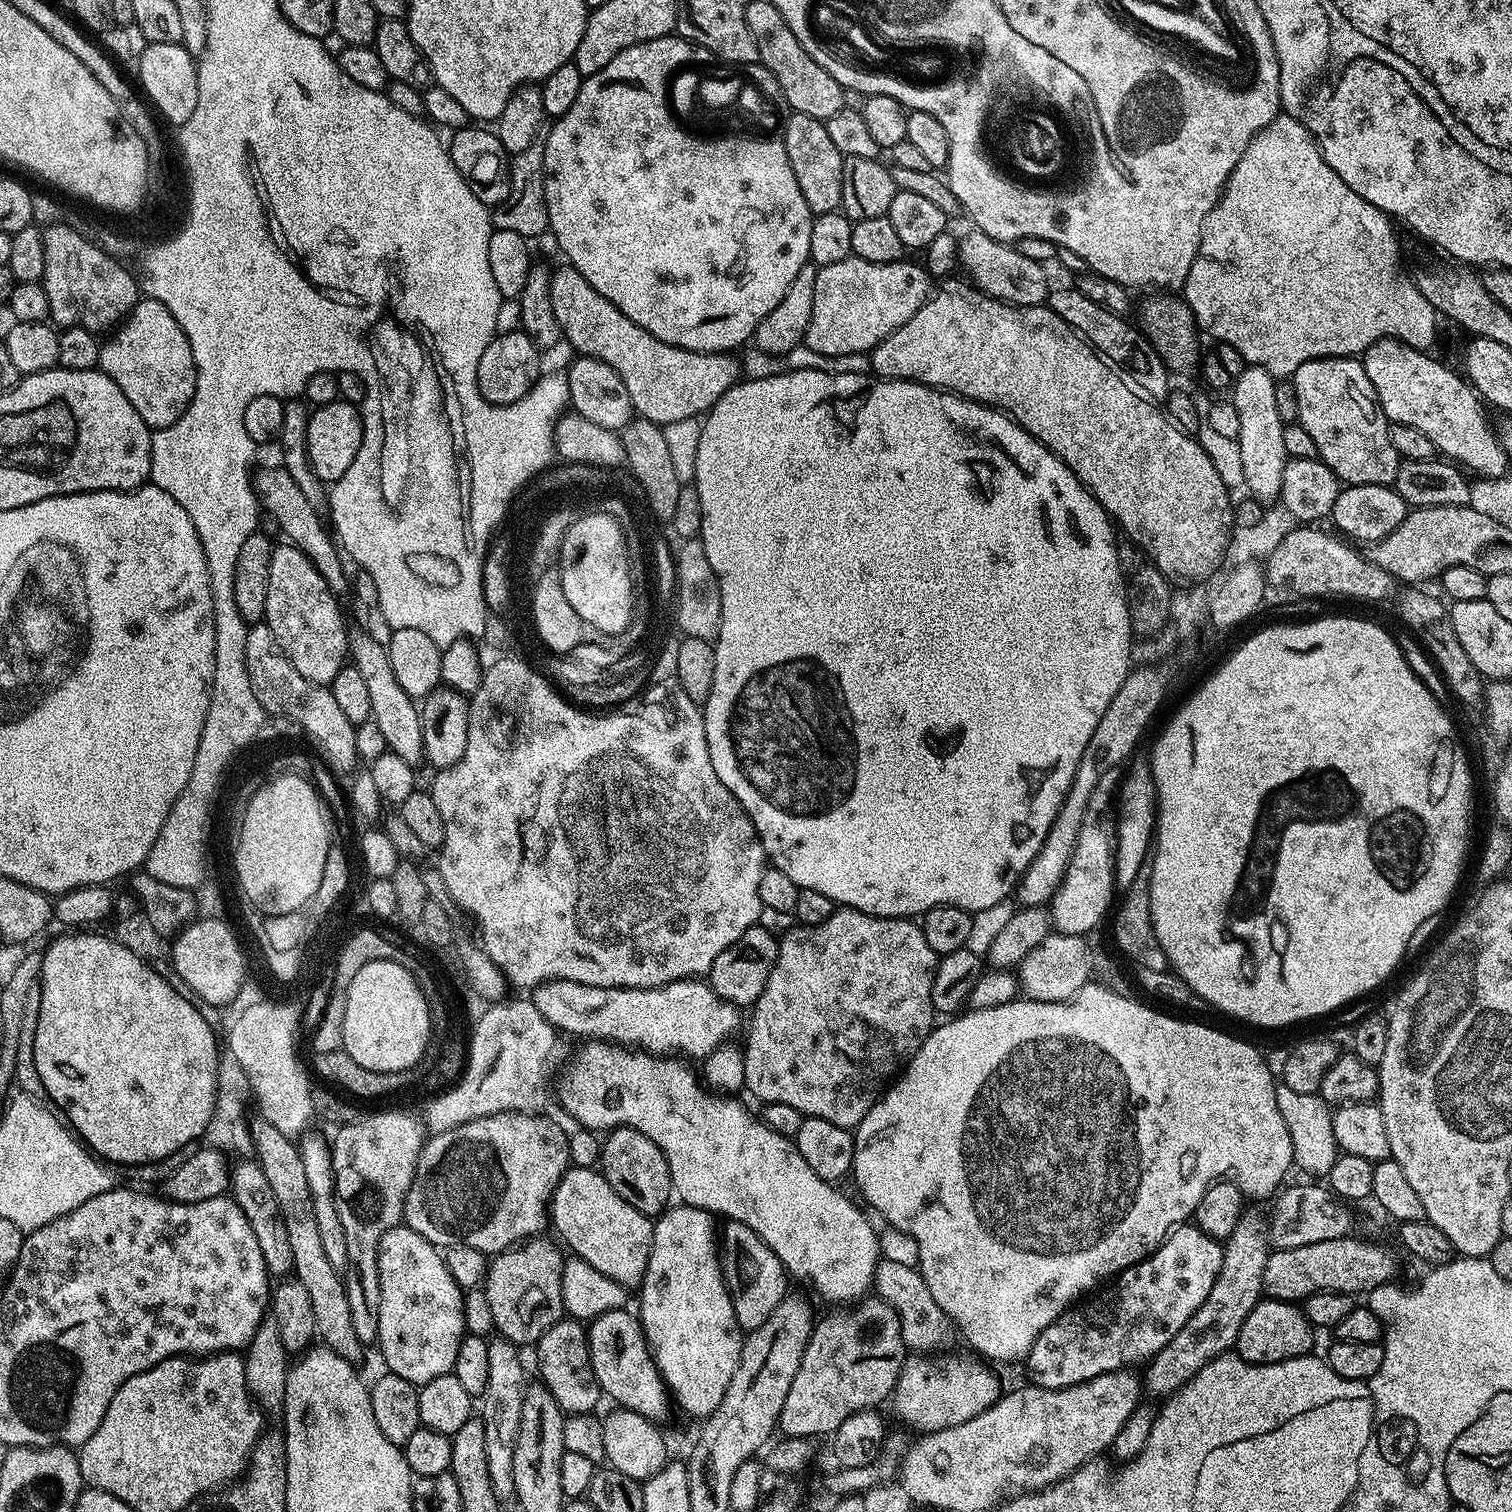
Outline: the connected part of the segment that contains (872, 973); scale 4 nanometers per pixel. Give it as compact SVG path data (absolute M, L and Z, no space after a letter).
M840 906L832 911L830 918L826 918L826 922L793 926L789 932L779 937L776 961L766 978L766 986L750 1009L752 1025L748 1028L748 1041L742 1044L744 1088L752 1091L764 1104L782 1102L782 1106L794 1106L794 1110L798 1110L805 1118L809 1116L822 1118L826 1122L834 1122L834 1126L854 1130L860 1125L862 1118L866 1118L866 1114L876 1105L876 1101L880 1099L889 1081L907 1065L933 1030L931 984L937 963L937 954L934 950L930 950L919 923L908 918L895 920L889 916L871 916L853 908Z

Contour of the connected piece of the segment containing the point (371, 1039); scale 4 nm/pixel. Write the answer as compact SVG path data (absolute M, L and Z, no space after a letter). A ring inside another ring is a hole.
M375 960L354 974L344 1011L343 1050L358 1066L379 1072L405 1071L422 1058L430 1034L426 1001L406 969L397 962Z

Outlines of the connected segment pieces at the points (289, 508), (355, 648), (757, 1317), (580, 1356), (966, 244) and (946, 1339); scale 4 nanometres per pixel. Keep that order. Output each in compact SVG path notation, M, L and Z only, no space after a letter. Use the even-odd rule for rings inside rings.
M261 467L255 473L254 487L256 495L260 497L261 509L274 518L280 527L283 539L291 542L298 550L302 550L302 554L306 554L306 558L310 558L310 562L316 567L318 574L322 574L322 578L331 592L337 594L348 592L350 572L344 569L345 557L342 555L333 533L326 527L325 521L324 524L320 521L321 513L314 506L310 506L310 502L306 502L306 494L302 494L302 490L298 490L298 482L294 482L294 478L290 478L290 474L284 467Z
M353 631L348 638L348 656L351 663L362 674L370 693L370 710L372 720L378 722L382 734L386 737L388 751L398 754L405 762L413 766L425 759L423 746L423 726L421 724L421 709L410 694L402 690L394 676L393 667L388 661L388 650L383 643L379 644L368 632Z
M728 1220L723 1225L718 1236L718 1247L720 1250L720 1267L724 1269L724 1285L728 1288L730 1302L734 1306L734 1318L738 1318L738 1326L745 1333L758 1330L784 1297L789 1295L790 1277L784 1271L782 1262L750 1226L746 1226L737 1220Z
M561 1318L534 1345L536 1351L536 1368L540 1371L539 1383L558 1402L558 1406L568 1416L577 1416L587 1412L595 1413L596 1407L602 1401L600 1383L596 1381L594 1366L590 1362L590 1346L588 1345L588 1330L581 1321L571 1318Z
M972 230L972 233L965 240L961 239L958 245L958 260L962 268L964 266L965 270L973 276L971 279L974 281L975 287L979 288L981 292L985 292L992 299L1003 300L1006 304L1017 306L1044 304L1047 301L1050 283L1048 284L1048 276L1044 273L1046 271L1045 265L1034 262L1030 258L1025 258L1011 243L990 238L982 231Z
M881 1259L876 1265L872 1282L875 1295L889 1304L898 1314L905 1349L916 1354L936 1354L947 1349L944 1347L951 1342L952 1332L954 1336L954 1325L942 1310L942 1306L934 1302L934 1297L930 1294L930 1286L926 1286L919 1267L911 1268Z

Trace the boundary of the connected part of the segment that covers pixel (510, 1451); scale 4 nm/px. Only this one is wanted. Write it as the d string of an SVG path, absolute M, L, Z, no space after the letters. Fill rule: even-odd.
M503 1338L493 1339L489 1343L490 1368L486 1378L486 1390L478 1404L478 1419L486 1430L486 1463L490 1465L490 1482L494 1486L494 1494L504 1502L511 1501L516 1494L514 1446L518 1438L518 1422L522 1422L522 1402L526 1387L520 1352L517 1345Z

